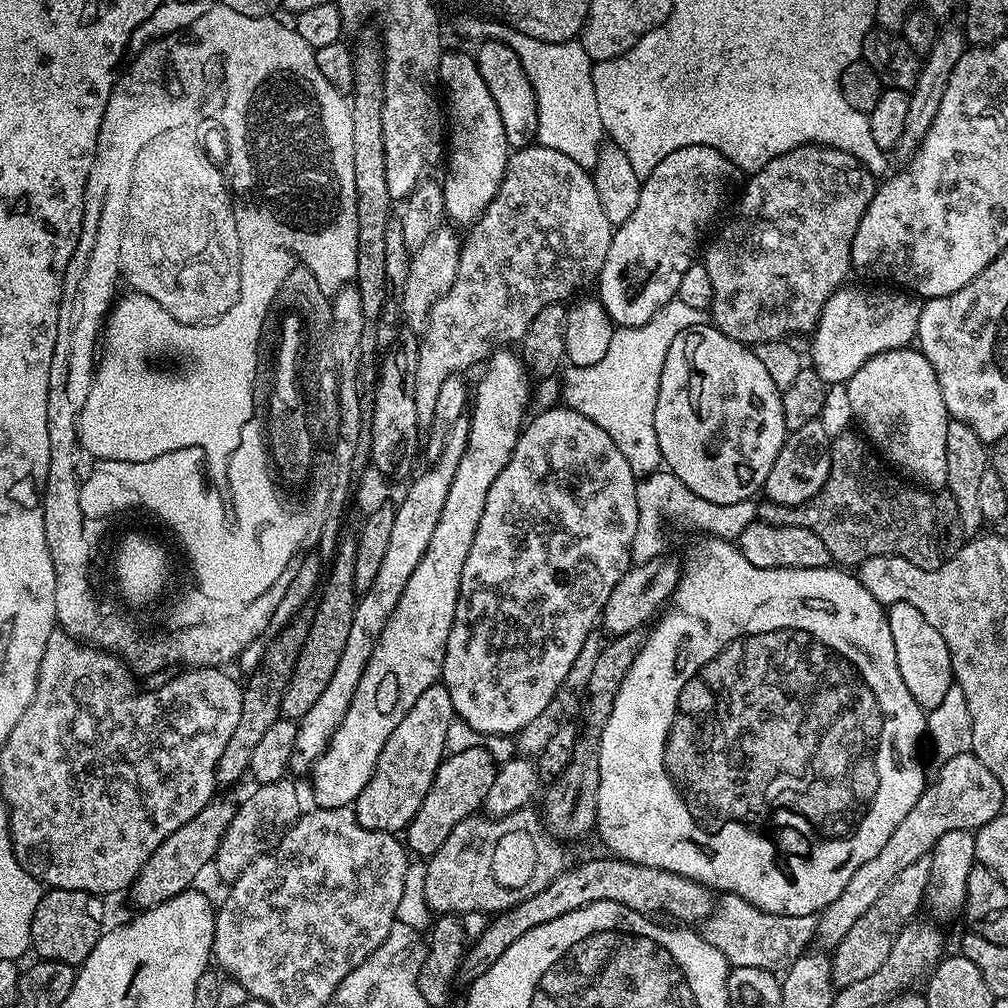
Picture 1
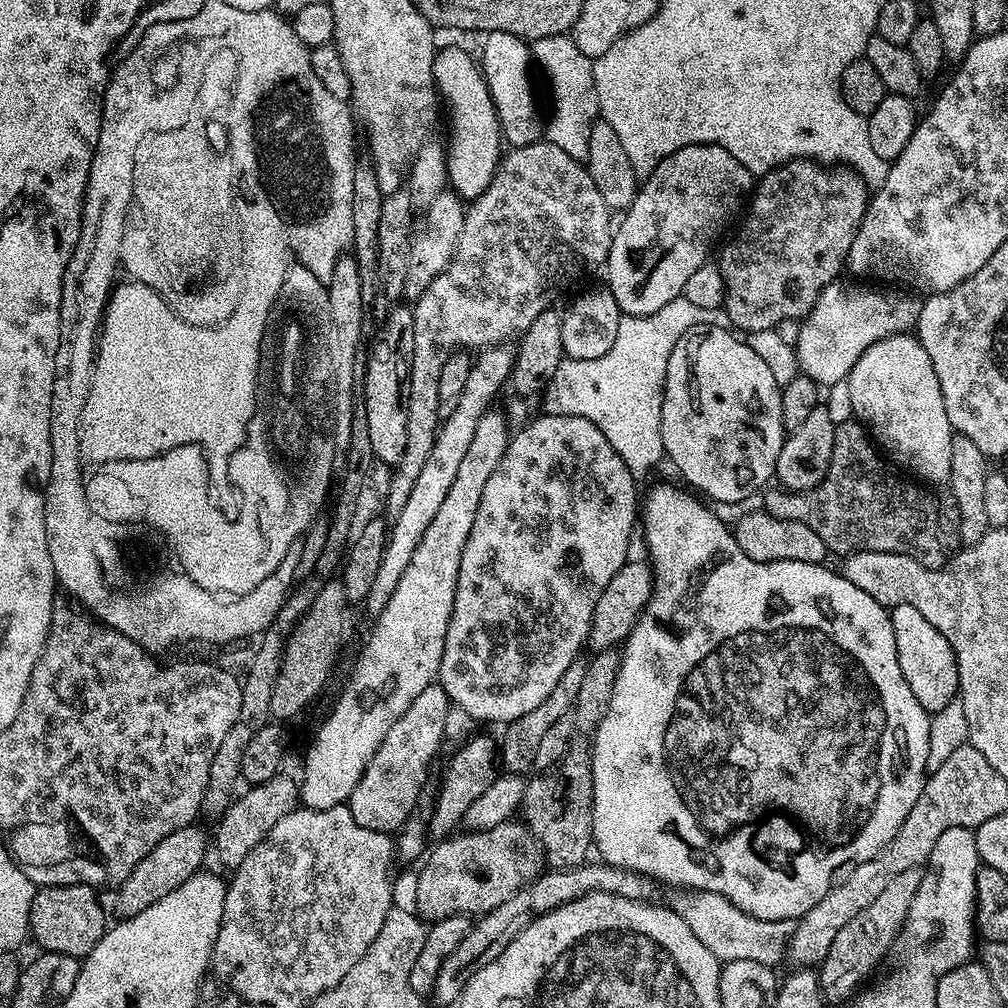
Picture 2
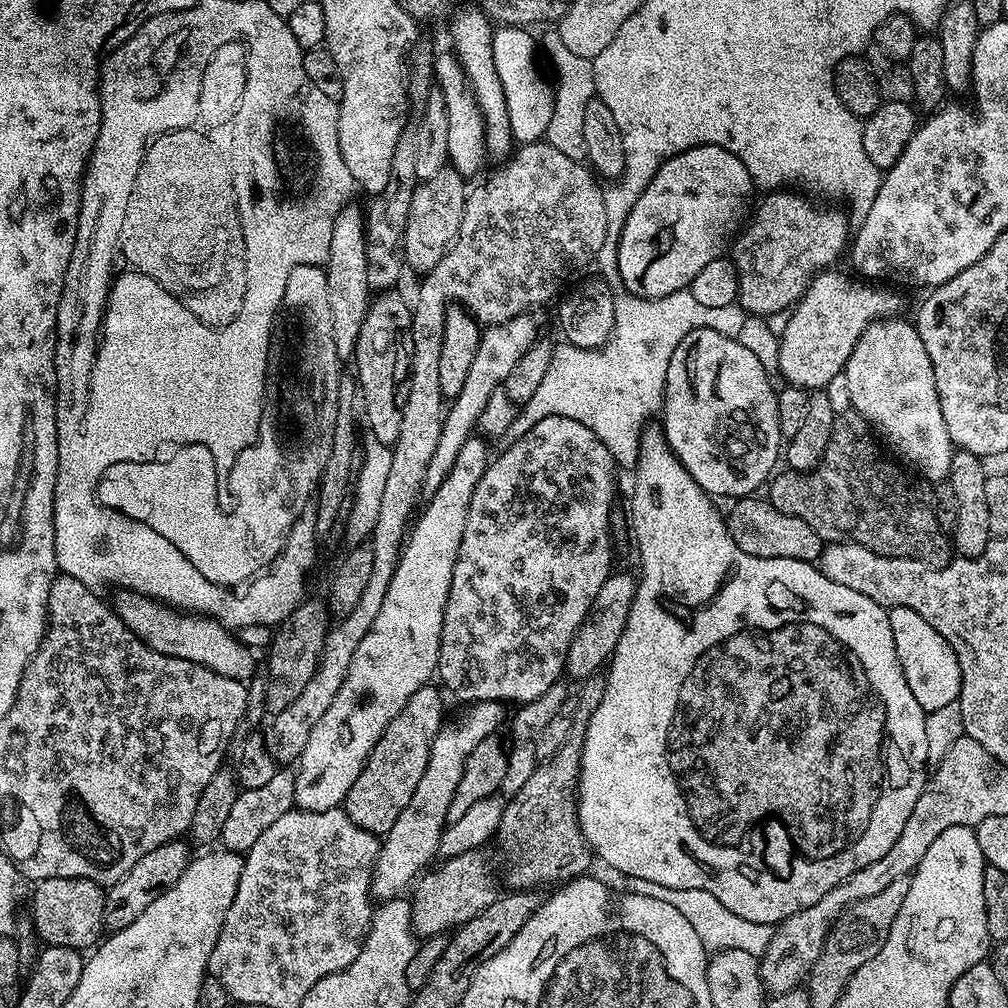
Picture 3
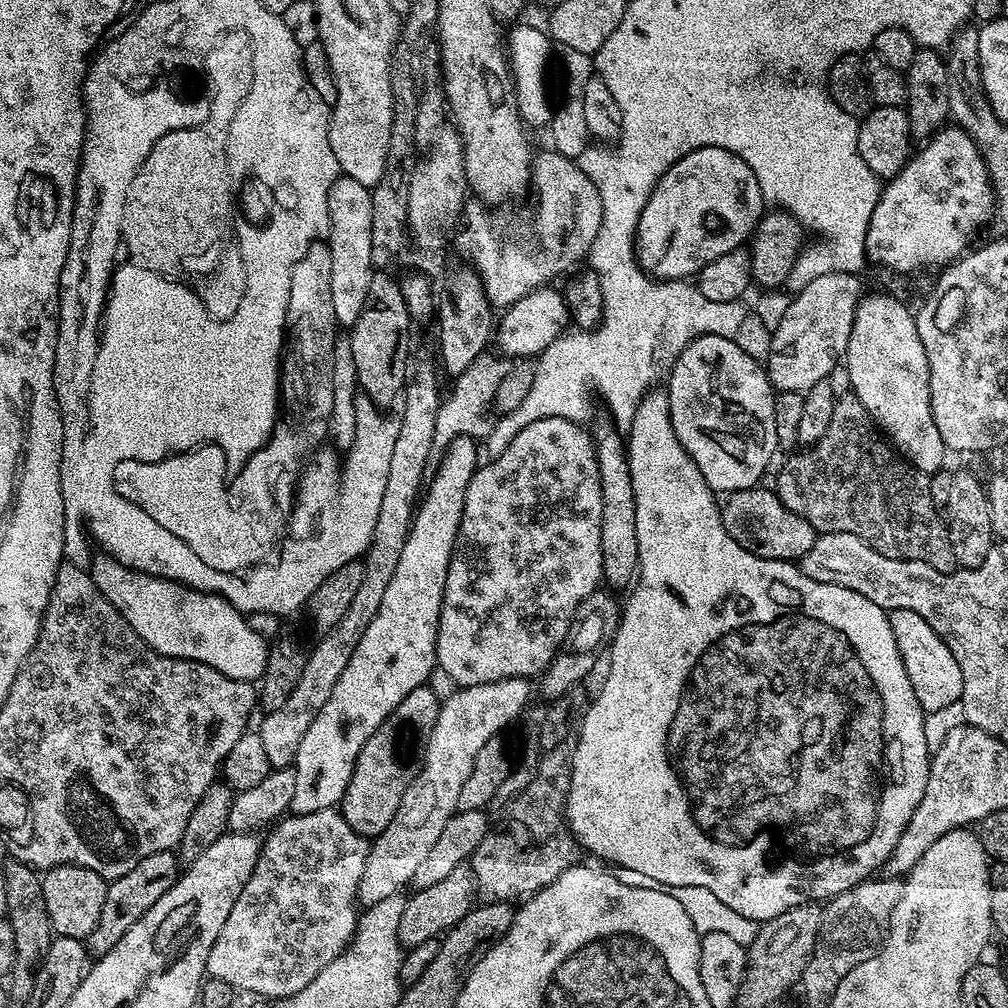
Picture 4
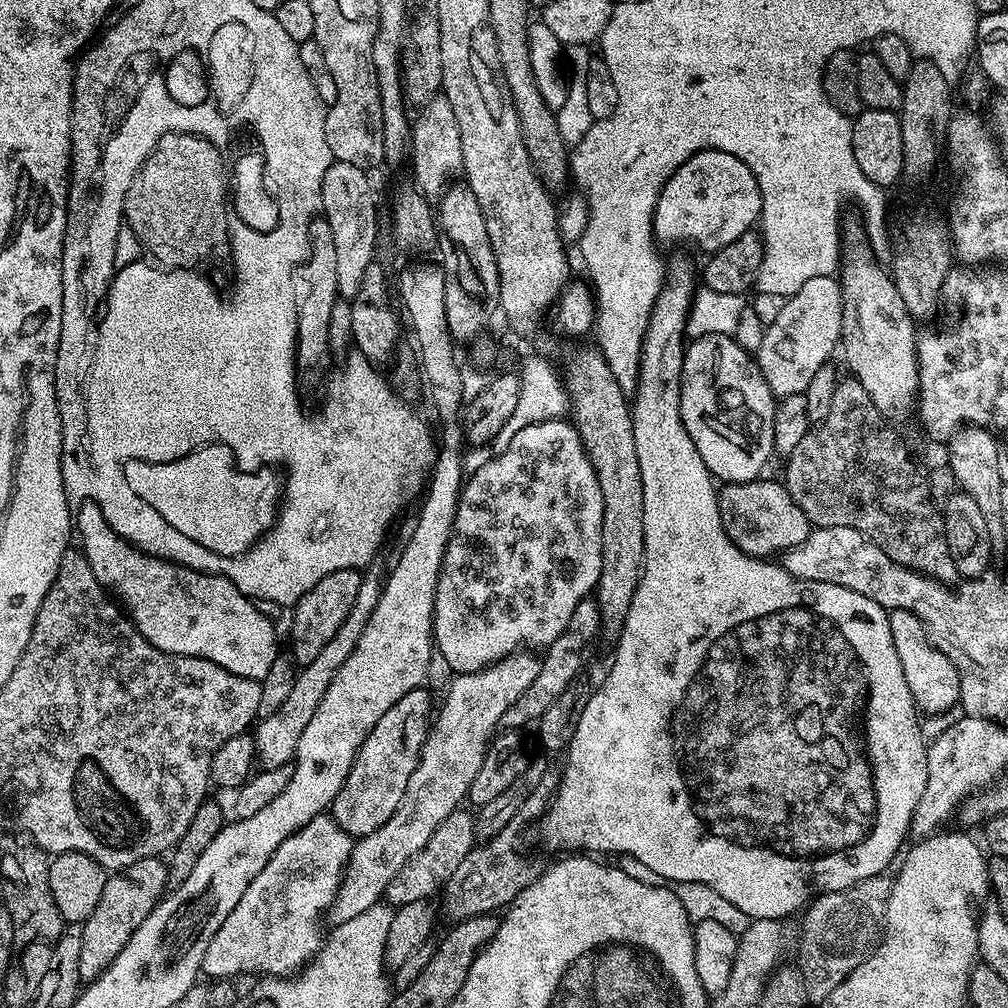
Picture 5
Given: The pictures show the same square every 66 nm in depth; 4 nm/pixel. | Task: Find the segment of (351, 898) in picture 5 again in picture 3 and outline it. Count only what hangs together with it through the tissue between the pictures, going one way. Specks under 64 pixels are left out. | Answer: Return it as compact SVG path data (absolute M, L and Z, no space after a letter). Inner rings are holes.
M483 700L461 708L464 709L461 710L460 716L454 717L453 720L452 717L445 719L441 724L430 746L426 774L422 774L406 810L398 814L394 826L390 826L390 830L384 833L380 840L380 853L372 871L372 895L377 901L403 897L413 881L437 859L440 839L448 824L450 801L454 798L454 790L458 788L459 779L462 778L466 758L470 758L474 746L478 746L482 738L497 735L501 731L500 723L503 720L505 723L506 720L505 705L499 700Z

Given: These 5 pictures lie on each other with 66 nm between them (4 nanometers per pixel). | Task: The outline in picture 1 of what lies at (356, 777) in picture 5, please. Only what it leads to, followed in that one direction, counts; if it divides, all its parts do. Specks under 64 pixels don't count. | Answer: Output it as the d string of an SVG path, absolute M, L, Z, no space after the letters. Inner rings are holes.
M443 682L432 684L430 690L422 690L418 702L410 706L406 718L398 722L394 734L386 738L386 746L382 746L382 754L378 754L374 774L370 782L366 782L362 794L358 794L354 811L362 827L393 834L403 833L407 829L418 814L418 806L422 806L434 782L434 774L446 755L444 743L448 740L448 731L455 716L450 690L446 690Z

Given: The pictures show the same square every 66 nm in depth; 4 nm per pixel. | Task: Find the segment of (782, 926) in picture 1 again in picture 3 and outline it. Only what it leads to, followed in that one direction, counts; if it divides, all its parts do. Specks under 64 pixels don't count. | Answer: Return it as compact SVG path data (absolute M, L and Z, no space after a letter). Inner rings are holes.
M617 875L615 879L614 884L617 889L634 894L657 896L670 902L670 906L674 906L674 910L678 910L678 914L682 914L682 918L686 918L690 926L694 926L694 934L698 934L705 948L712 952L746 950L746 954L754 954L759 958L763 956L766 946L770 946L770 938L774 931L773 925L749 922L747 918L734 914L734 910L726 910L726 906L722 906L722 902L718 902L714 894L706 894L706 890L674 890L670 886L658 886L658 882L646 882L646 878L634 878L633 876Z

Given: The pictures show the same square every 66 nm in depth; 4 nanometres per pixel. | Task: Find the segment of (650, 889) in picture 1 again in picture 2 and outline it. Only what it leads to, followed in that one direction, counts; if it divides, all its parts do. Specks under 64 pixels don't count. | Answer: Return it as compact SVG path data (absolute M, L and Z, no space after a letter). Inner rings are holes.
M585 862L573 868L545 870L527 888L520 888L514 898L506 898L502 906L494 906L494 910L483 913L469 927L466 938L462 938L462 942L458 944L458 950L454 950L454 954L450 954L446 962L442 962L442 970L438 970L431 999L440 1004L455 1005L462 990L466 990L466 982L470 982L470 978L474 978L474 974L478 974L482 966L490 966L490 962L494 962L494 958L498 958L498 954L502 954L502 950L506 950L506 946L510 946L510 942L514 942L514 938L518 938L518 934L522 934L522 930L526 930L532 920L542 918L586 894L618 894L622 898L645 902L655 897L652 895L655 894L656 888L658 889L658 884L651 876L613 864L592 863Z

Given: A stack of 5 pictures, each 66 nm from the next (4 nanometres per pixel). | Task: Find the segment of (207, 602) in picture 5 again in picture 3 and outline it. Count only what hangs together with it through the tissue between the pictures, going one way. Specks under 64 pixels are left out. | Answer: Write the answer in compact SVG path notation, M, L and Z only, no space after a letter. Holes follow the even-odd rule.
M127 590L117 591L114 607L117 614L126 622L126 626L150 647L167 656L198 662L226 678L241 682L251 681L257 675L256 660L252 652L239 640L233 629L224 627L217 619L209 615L193 614L191 611L177 610L167 606L151 596Z

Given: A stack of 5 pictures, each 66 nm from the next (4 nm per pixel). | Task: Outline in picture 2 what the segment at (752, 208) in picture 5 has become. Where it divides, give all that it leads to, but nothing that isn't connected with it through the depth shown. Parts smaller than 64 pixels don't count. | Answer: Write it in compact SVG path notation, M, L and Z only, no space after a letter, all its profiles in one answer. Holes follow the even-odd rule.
M691 144L658 162L658 166L643 181L634 202L619 217L620 224L618 220L612 233L606 287L617 299L623 315L649 316L662 310L666 302L681 299L686 282L694 275L694 270L709 259L712 243L719 238L728 219L739 210L743 200L745 203L753 188L752 173L720 144Z

